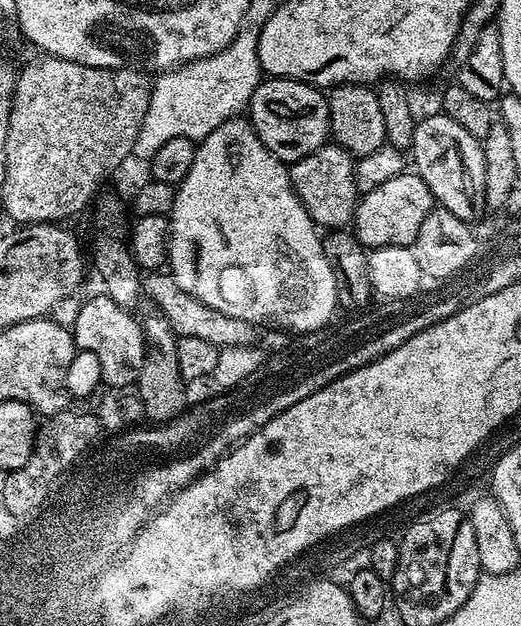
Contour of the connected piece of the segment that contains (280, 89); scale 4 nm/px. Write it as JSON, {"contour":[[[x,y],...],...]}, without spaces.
{"contour":[[[267,77],[258,83],[250,97],[248,120],[260,140],[280,161],[298,162],[304,156],[327,145],[330,132],[330,103],[327,95],[317,86],[297,82],[291,78]]]}

